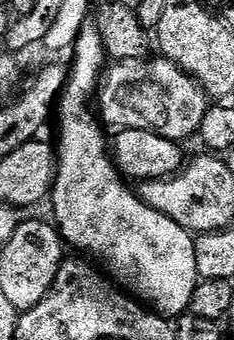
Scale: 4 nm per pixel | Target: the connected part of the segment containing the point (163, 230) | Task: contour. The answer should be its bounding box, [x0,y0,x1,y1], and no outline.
[52,26,200,318]

